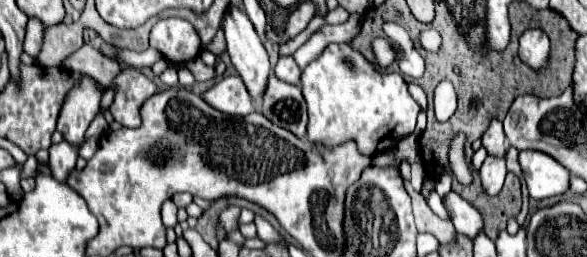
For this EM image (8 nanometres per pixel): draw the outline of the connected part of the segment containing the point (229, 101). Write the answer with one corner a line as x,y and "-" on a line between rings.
227,76
221,82
217,82
209,92
203,94
203,98
219,112
231,114
231,116
247,116
255,112
255,106
251,102
251,96
247,96
247,88
239,76

